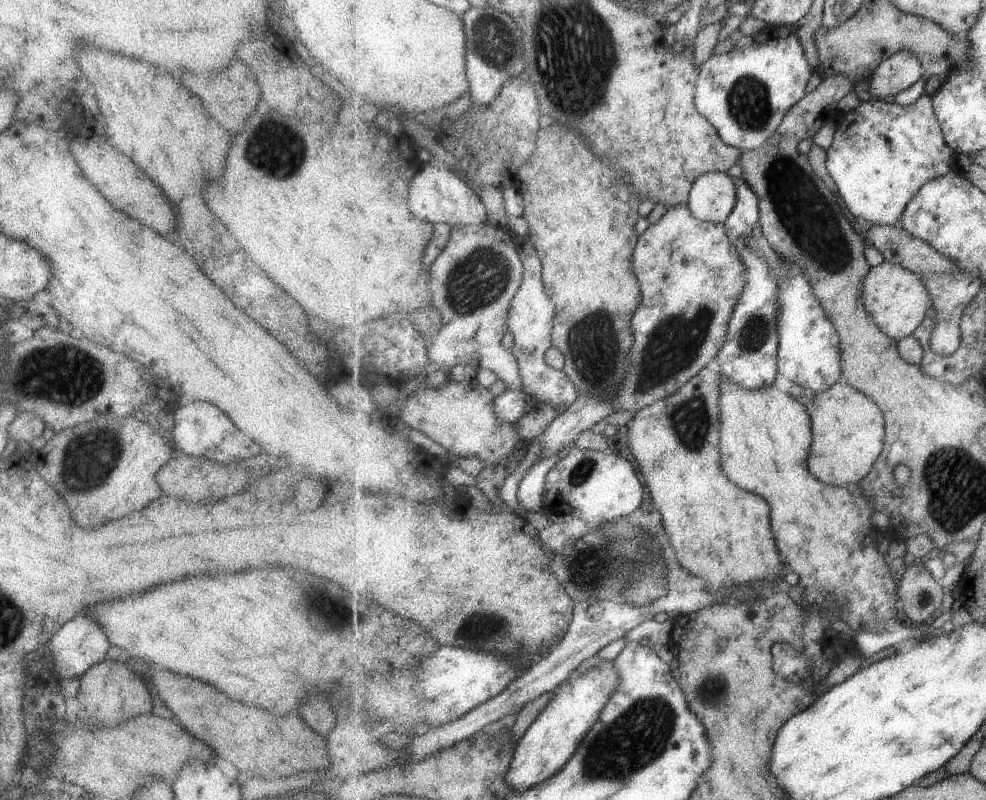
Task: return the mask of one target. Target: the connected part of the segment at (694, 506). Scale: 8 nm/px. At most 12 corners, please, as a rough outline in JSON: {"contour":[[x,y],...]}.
{"contour":[[723,374],[627,423],[675,559],[781,578],[771,506],[719,464]]}

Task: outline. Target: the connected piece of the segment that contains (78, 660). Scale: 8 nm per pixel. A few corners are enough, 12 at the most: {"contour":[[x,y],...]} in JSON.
{"contour":[[86,613],[65,621],[46,644],[61,679],[80,677],[110,647]]}

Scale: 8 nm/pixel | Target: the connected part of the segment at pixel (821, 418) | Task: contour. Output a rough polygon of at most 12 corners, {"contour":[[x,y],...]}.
{"contour":[[846,380],[806,404],[811,474],[862,481],[886,442],[878,403]]}

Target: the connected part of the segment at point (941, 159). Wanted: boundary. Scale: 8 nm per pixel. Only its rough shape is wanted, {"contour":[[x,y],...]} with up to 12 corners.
{"contour":[[923,94],[836,120],[827,168],[848,210],[898,225],[957,153]]}

